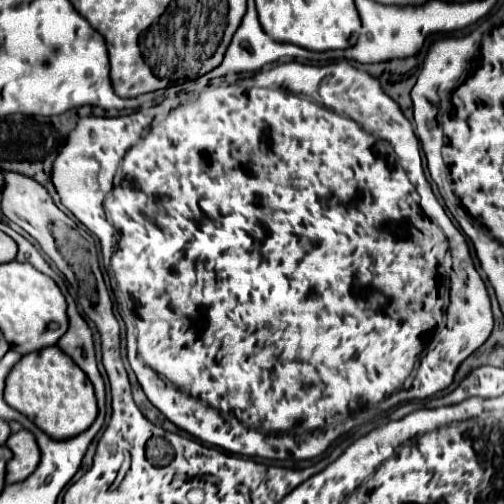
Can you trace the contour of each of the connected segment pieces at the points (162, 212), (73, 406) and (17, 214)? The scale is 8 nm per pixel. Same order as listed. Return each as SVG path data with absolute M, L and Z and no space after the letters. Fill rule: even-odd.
M289 61L255 75L255 79L257 85L267 87L249 87L249 79L241 79L239 83L231 85L207 85L201 93L191 95L167 111L163 105L160 107L157 104L151 109L138 110L133 115L123 117L83 117L69 133L65 147L53 161L51 181L61 197L61 203L99 239L104 267L109 266L107 269L113 271L119 291L131 299L133 307L129 315L121 315L127 325L127 357L129 365L137 367L137 381L143 387L147 399L171 423L207 445L221 447L223 451L245 457L285 459L291 455L291 459L303 461L321 455L339 435L351 431L361 419L369 419L369 409L387 397L393 397L393 401L397 395L405 395L405 401L427 399L447 389L453 383L459 365L489 339L493 331L493 313L487 287L473 265L465 237L451 223L445 209L437 203L429 181L425 179L419 139L415 137L413 127L405 119L401 107L381 89L377 77L355 69L347 61L335 61L323 67ZM447 249L452 258L453 271L449 289L445 285L443 271Z
M57 345L23 355L5 379L5 403L37 423L53 439L69 439L85 431L97 417L93 385L75 361Z
M5 173L5 193L3 193L3 203L1 203L1 213L13 221L15 225L19 225L21 229L25 229L31 237L35 237L35 241L41 245L41 249L45 251L45 255L51 257L51 261L57 265L57 269L69 269L69 263L61 257L61 253L57 251L55 247L55 239L51 235L51 227L55 223L55 219L61 219L59 215L65 215L61 213L49 193L45 191L45 187L41 183L37 183L35 179L31 177L25 177L25 175L19 175L19 173Z

